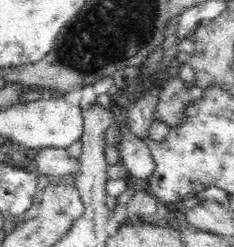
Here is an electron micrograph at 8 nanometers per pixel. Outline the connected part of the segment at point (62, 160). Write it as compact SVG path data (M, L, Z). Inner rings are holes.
M42 147L37 150L35 160L43 178L48 175L74 176L81 169L80 160L71 158L67 149L62 148Z

